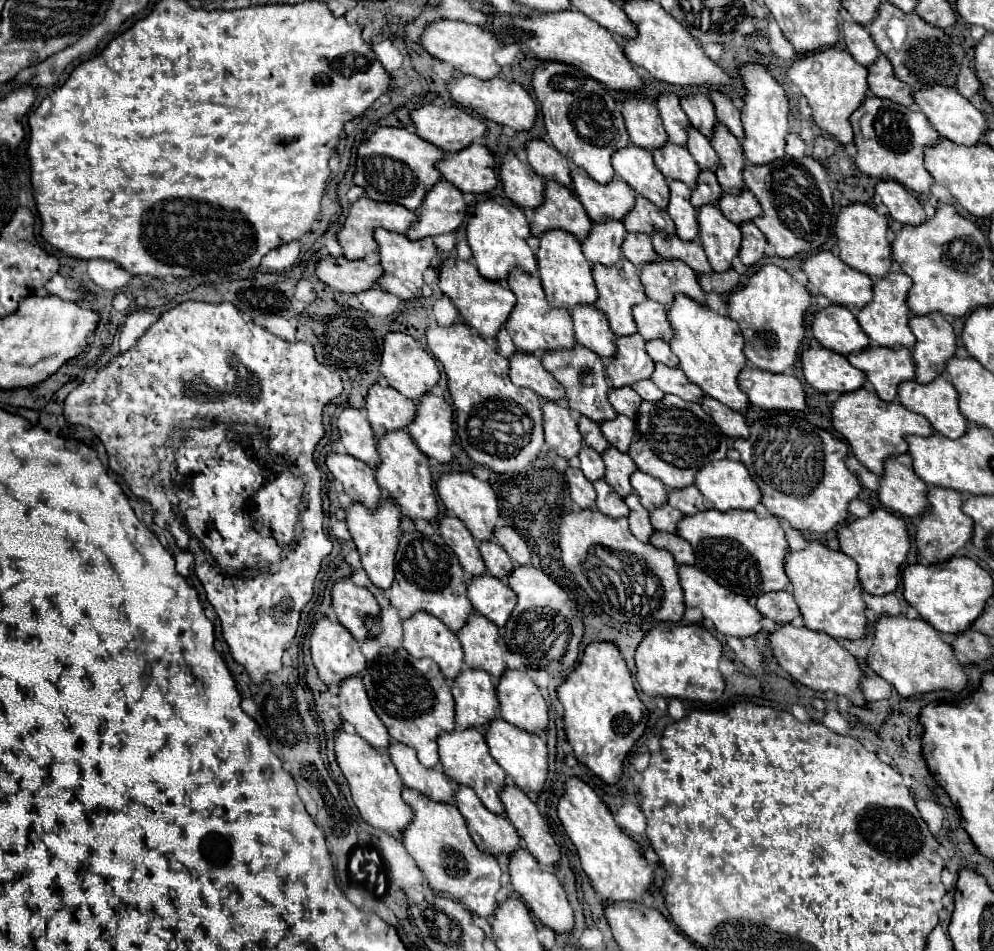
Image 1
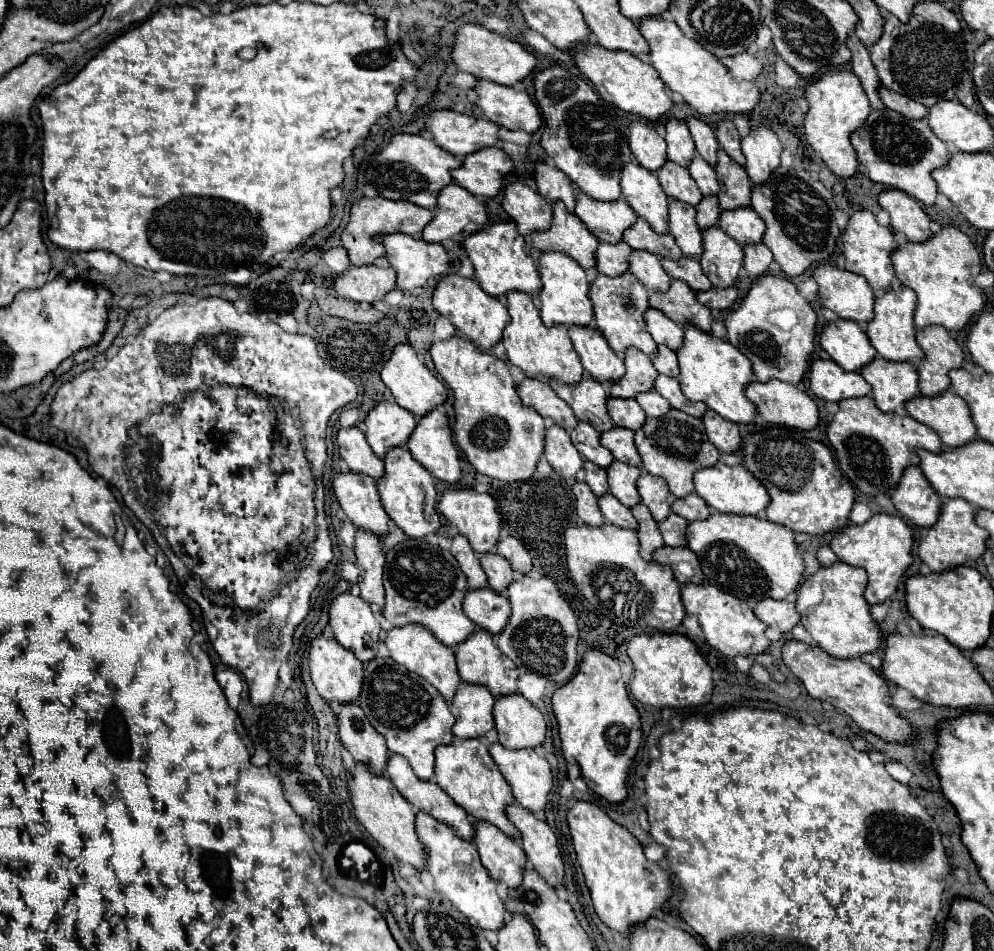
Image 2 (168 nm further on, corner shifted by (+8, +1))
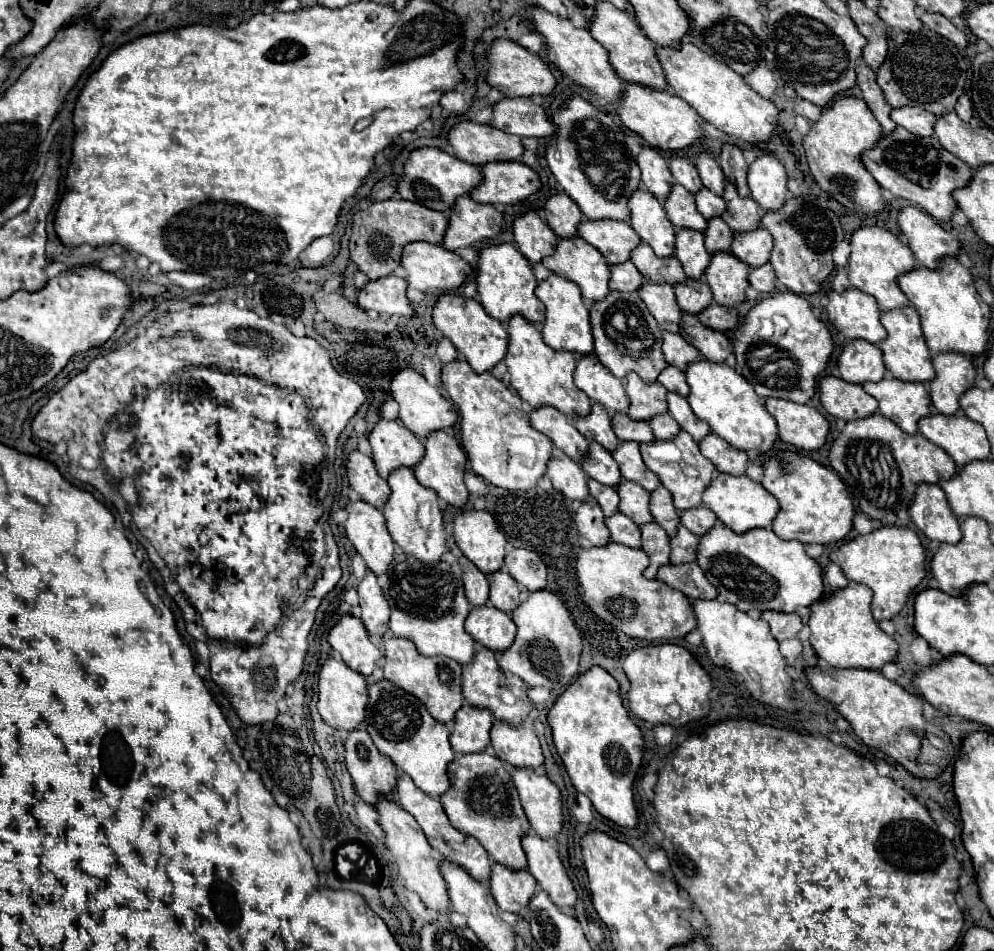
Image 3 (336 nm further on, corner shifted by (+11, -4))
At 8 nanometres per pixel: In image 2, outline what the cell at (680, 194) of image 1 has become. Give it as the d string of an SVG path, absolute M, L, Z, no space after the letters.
M681 200L669 202L669 232L685 256L701 256L701 230L691 204L681 204Z

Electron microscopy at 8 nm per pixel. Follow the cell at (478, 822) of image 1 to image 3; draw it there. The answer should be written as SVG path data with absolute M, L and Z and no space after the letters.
M492 865L490 893L502 911L518 915L538 891L538 883L528 871L512 871L504 865Z

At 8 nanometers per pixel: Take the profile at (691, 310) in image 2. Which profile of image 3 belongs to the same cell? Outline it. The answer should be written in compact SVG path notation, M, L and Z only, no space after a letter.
M684 313L680 333L682 333L682 337L684 337L688 343L692 343L708 361L724 363L724 361L728 359L728 355L732 355L730 341L728 341L722 333L704 327L704 325L698 321L698 317L688 317L688 313Z

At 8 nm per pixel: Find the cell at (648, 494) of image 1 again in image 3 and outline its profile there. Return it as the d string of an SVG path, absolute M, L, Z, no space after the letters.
M660 487L652 493L650 497L650 513L654 515L654 521L670 535L674 537L674 533L678 531L678 523L680 523L680 513L676 511L674 503L672 503L672 493L666 487Z

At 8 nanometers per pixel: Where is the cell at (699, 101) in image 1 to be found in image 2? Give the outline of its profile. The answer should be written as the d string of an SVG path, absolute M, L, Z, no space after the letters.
M689 116L685 122L687 122L689 132L691 132L693 140L695 140L697 152L699 152L711 166L715 166L719 142L717 142L717 138L715 138L713 128L711 128L707 122L703 122L703 120L695 118L695 116Z

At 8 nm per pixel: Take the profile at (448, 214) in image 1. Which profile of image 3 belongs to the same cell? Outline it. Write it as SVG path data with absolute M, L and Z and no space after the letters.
M458 197L450 225L444 235L444 247L450 251L466 249L478 241L492 239L500 233L504 215L494 205L484 205L474 199Z

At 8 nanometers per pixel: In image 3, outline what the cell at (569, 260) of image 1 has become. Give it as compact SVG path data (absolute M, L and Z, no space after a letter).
M552 273L546 281L538 283L536 297L546 307L546 323L542 329L544 341L554 351L570 351L570 353L578 353L578 355L590 355L594 351L592 327L590 327L590 317L588 317L588 305L580 295L578 285L572 285L572 281Z

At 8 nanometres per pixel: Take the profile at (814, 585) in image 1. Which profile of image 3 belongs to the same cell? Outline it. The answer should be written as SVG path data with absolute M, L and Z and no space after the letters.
M850 583L846 589L836 591L832 597L814 603L810 609L808 625L812 629L810 643L820 659L834 669L876 669L880 671L898 655L898 643L886 635L870 611L872 593L864 585Z

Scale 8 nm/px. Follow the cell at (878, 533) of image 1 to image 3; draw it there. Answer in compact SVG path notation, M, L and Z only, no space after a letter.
M886 525L868 535L858 535L852 541L830 553L830 561L836 563L850 583L860 583L872 589L872 613L876 621L886 621L896 617L910 593L922 583L926 575L926 553L920 543L920 537L906 527Z

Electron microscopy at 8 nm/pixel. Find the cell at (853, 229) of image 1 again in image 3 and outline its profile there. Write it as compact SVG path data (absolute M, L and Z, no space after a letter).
M860 227L858 231L854 231L852 239L850 239L850 259L848 259L848 277L852 287L872 295L878 301L878 307L882 313L898 309L898 307L906 307L908 305L908 297L902 293L902 289L898 287L898 277L912 271L918 263L910 251L908 245L904 245L896 235L892 235L888 229L882 227Z

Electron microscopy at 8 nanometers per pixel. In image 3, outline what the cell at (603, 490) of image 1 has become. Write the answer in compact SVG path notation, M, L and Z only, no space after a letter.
M616 513L612 517L606 519L606 525L612 533L612 541L614 543L620 543L620 545L626 545L626 547L642 547L642 541L640 541L640 527L630 521L626 515L622 513Z

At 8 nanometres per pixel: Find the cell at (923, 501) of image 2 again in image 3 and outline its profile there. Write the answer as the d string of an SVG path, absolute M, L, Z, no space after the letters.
M918 485L916 501L910 505L910 517L928 539L940 543L958 543L962 539L958 517L952 513L938 485Z

